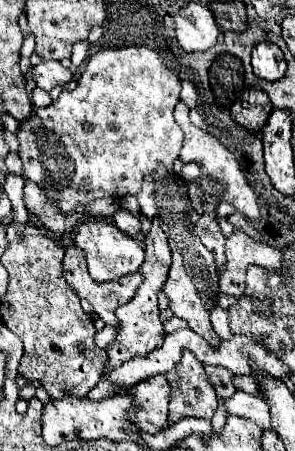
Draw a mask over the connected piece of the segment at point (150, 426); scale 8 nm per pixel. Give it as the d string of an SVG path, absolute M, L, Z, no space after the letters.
M151 376L147 380L143 380L141 384L123 390L123 388L113 388L109 386L105 380L101 380L99 388L105 388L105 392L113 394L113 392L127 392L133 394L133 398L137 398L141 402L141 410L133 410L133 414L129 418L133 418L133 422L149 434L157 434L159 430L169 426L169 416L167 416L167 404L171 400L171 386L167 384L165 376Z

